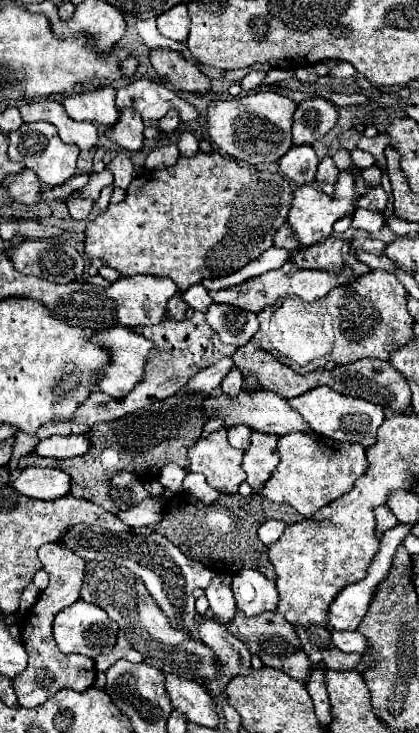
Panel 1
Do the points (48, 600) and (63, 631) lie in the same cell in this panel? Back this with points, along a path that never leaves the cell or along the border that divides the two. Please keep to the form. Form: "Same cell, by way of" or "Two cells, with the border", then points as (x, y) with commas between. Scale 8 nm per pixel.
Two cells, with the border (80, 599), (71, 606), (64, 608), (61, 612), (58, 612), (53, 623), (53, 635), (60, 652), (64, 654), (81, 654), (94, 659)

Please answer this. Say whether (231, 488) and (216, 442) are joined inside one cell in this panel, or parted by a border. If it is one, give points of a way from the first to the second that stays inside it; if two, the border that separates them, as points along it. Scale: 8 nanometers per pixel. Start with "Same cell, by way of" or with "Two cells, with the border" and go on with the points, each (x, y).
Same cell, by way of (217, 465)

